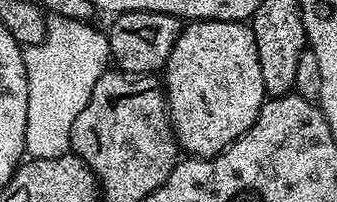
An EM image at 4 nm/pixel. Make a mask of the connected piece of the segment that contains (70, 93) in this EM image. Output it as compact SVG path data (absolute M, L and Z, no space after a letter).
M51 16L47 19L47 35L41 44L29 46L23 50L23 63L25 64L25 72L27 73L27 83L29 84L29 108L27 109L27 123L25 124L25 144L27 145L26 153L32 158L56 158L71 150L71 129L73 128L73 120L77 120L77 116L81 116L81 108L85 108L85 104L89 104L89 96L93 96L93 84L97 84L97 80L101 80L101 76L106 74L111 62L111 49L107 43L107 34L101 32L98 34L94 30L90 21L79 21L77 19L69 19Z

